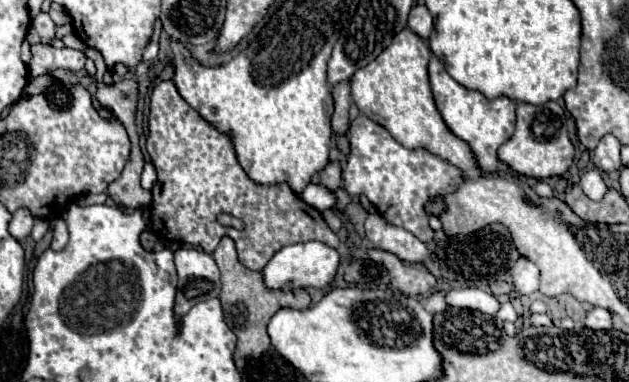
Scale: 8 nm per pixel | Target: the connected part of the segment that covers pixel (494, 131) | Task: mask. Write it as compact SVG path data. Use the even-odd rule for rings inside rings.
M434 56L430 60L428 72L430 72L430 86L432 86L434 102L436 102L438 112L442 114L442 120L446 122L452 134L456 134L460 140L464 140L470 146L480 170L486 174L494 172L498 164L496 152L506 140L510 140L514 132L516 102L510 98L496 98L494 102L484 102L486 100L484 94L480 94L478 90L468 90L456 80L452 80L450 74L444 70L442 62Z

